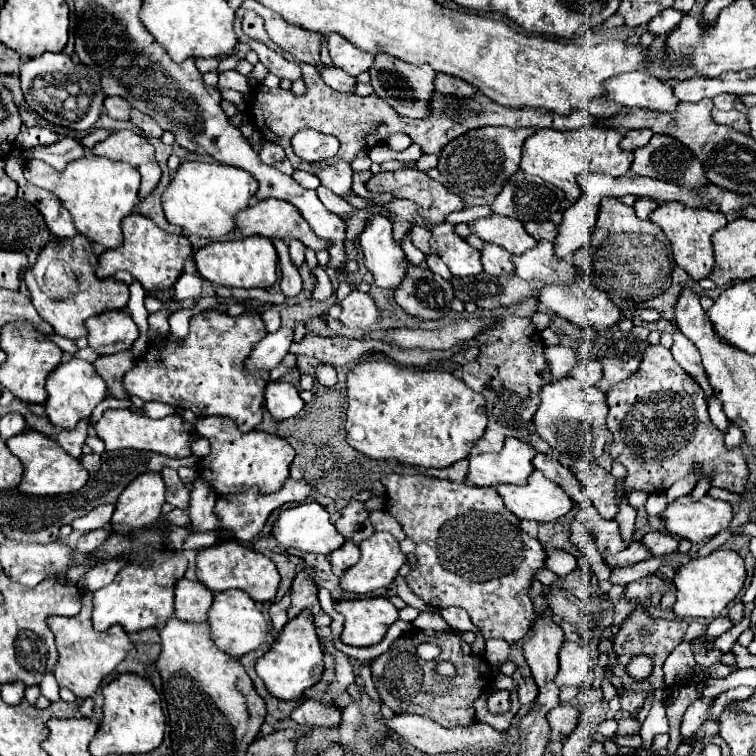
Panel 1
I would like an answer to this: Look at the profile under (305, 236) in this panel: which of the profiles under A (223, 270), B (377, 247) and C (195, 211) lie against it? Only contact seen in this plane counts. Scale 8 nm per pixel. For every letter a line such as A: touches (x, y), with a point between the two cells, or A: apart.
A: touches (259, 235)
B: apart
C: touches (237, 214)

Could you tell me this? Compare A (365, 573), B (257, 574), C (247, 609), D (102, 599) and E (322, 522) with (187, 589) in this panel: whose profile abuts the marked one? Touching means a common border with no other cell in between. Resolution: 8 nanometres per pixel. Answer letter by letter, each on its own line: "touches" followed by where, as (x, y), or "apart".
A: apart
B: touches (206, 587)
C: touches (209, 608)
D: touches (174, 594)
E: apart

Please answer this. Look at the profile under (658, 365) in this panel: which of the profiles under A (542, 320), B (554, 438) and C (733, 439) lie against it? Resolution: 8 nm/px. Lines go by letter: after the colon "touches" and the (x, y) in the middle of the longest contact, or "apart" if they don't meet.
A: apart
B: touches (606, 417)
C: touches (726, 443)

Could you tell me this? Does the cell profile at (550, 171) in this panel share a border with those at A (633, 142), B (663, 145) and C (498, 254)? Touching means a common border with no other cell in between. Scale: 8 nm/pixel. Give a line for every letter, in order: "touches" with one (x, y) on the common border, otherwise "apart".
A: touches (622, 147)
B: touches (632, 160)
C: apart

